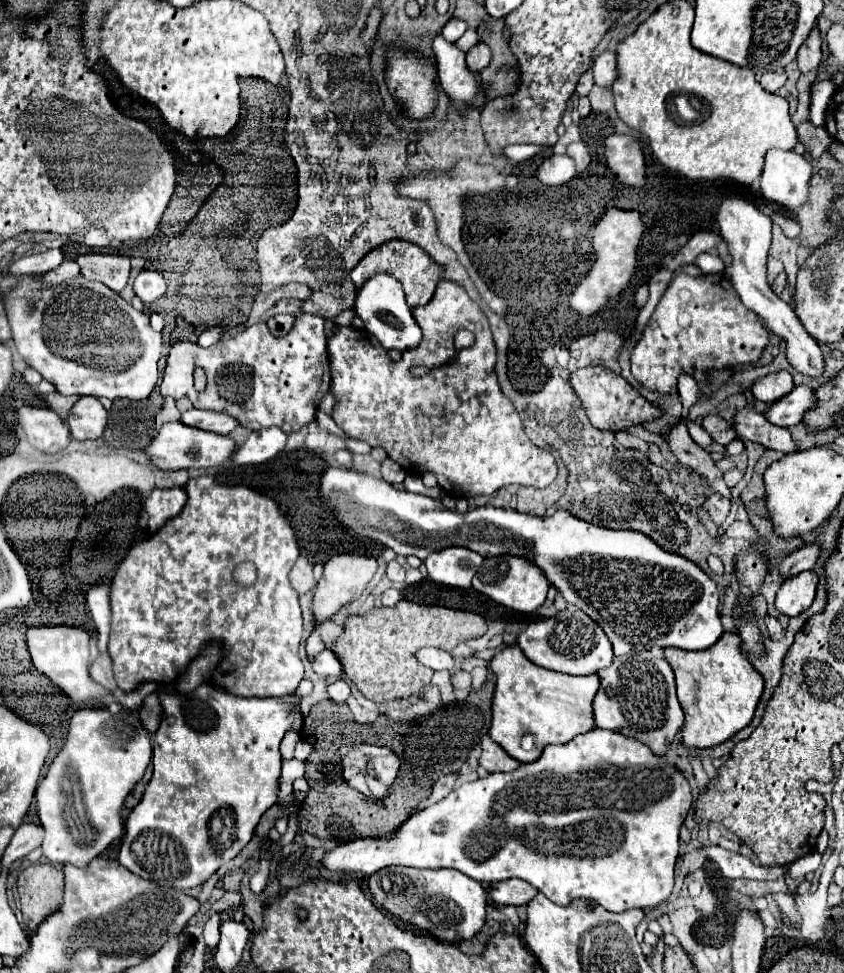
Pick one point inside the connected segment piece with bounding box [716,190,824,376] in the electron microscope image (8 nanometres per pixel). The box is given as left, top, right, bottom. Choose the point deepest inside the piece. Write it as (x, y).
(747, 232)

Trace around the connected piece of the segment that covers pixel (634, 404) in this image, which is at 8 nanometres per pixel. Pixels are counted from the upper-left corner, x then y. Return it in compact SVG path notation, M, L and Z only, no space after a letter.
M602 366L580 368L570 374L570 382L578 398L582 400L590 422L600 430L620 430L620 428L628 428L632 424L640 424L644 420L652 420L660 416L660 410L656 410L650 402L646 402L622 376Z

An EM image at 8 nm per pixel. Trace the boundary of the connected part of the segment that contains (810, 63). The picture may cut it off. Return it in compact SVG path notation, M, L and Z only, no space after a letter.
M818 26L812 28L806 42L800 46L796 60L798 60L800 72L810 72L810 70L816 70L820 66L820 62L822 62L822 38L820 38Z

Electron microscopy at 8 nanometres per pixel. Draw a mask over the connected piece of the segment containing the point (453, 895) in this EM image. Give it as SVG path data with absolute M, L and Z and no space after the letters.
M394 866L384 870L384 878L390 878L394 886L380 884L382 874L374 874L368 880L368 888L376 906L394 914L404 922L412 922L426 932L434 932L436 938L444 942L458 942L464 938L472 938L484 924L486 914L486 890L482 884L468 878L458 870L418 870L418 868L404 868Z

